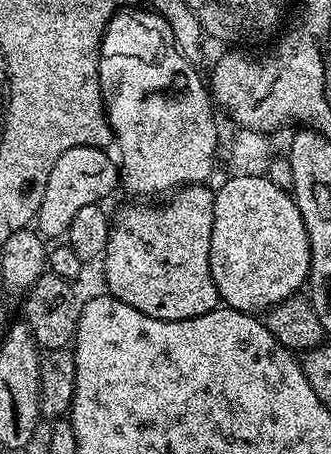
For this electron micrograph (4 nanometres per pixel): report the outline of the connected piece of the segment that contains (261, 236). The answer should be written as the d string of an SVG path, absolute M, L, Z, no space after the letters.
M235 174L232 180L224 182L215 192L215 205L213 206L213 234L209 242L209 270L213 274L213 282L219 291L219 299L228 308L235 308L239 312L252 314L266 313L267 309L274 308L276 304L296 295L299 288L308 283L311 275L311 247L309 234L305 230L305 222L301 210L295 205L295 197L288 189L282 188L274 179L270 180L267 174Z

